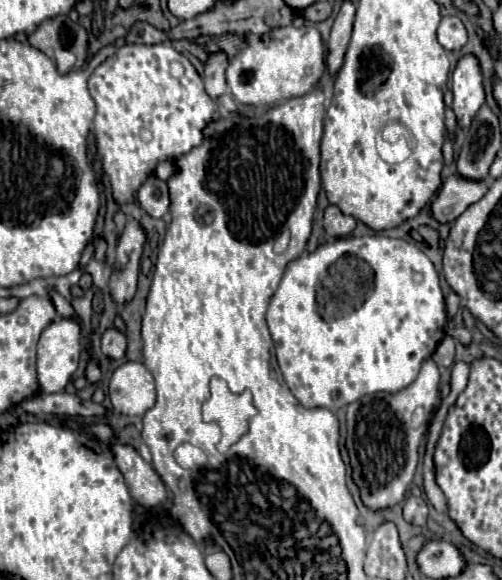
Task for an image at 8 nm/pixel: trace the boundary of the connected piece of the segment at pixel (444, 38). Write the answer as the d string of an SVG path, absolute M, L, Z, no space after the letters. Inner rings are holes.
M443 17L437 29L437 39L447 51L459 51L467 43L467 31L459 17Z

